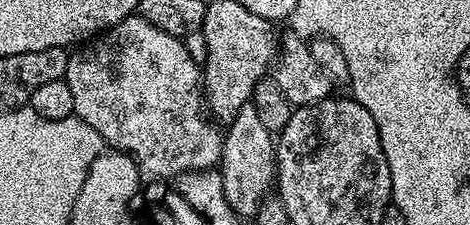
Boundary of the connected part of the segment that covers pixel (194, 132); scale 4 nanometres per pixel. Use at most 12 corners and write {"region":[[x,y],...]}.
{"region":[[140,16],[78,45],[74,115],[176,179],[221,160],[203,70]]}

